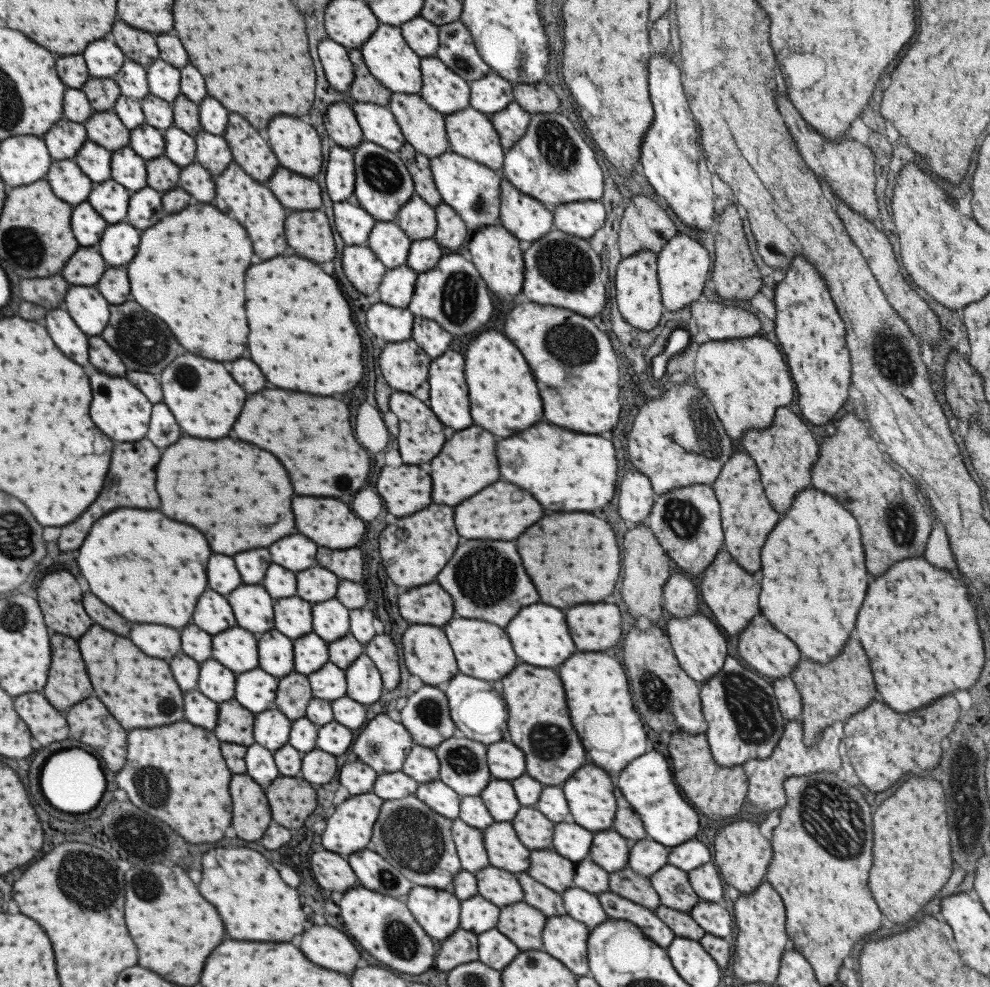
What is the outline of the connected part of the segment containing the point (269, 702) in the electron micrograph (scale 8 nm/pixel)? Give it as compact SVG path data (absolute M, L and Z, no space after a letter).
M257 666L236 676L232 698L255 716L273 708L277 683L277 679Z

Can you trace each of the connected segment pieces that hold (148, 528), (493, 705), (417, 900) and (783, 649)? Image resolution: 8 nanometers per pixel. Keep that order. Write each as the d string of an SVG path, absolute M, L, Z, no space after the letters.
M119 508L115 512L109 512L93 524L77 552L77 564L89 584L89 592L131 622L181 628L185 622L189 622L197 596L205 588L205 564L209 556L205 538L195 528L173 522L153 510Z
M457 674L447 682L447 688L443 692L445 692L450 719L456 726L459 735L484 745L490 745L503 739L507 708L505 708L503 698L491 688L489 682Z
M412 885L403 899L417 924L429 937L441 942L457 929L460 900L449 888Z
M760 612L751 617L751 622L737 634L737 650L741 658L761 676L767 680L784 678L793 672L793 667L802 658L795 643L791 642L783 633L775 630L767 618Z

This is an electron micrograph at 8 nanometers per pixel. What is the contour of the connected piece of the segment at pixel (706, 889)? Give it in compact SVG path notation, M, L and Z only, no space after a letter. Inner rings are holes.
M705 863L687 872L689 882L701 901L722 904L723 891L719 874L713 863Z

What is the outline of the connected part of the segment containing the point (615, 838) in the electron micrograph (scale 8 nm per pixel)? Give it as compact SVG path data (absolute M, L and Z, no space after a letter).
M596 831L587 858L608 873L621 870L627 864L627 840L615 831Z

